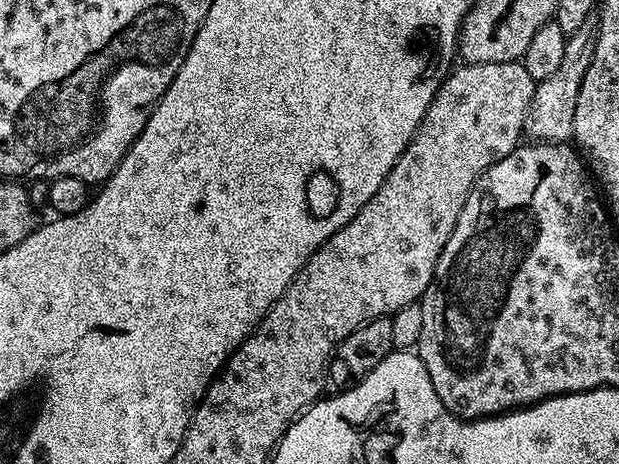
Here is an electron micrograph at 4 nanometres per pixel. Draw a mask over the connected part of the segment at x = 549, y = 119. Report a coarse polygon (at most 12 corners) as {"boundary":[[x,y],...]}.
{"boundary":[[594,27],[568,35],[563,64],[537,83],[524,133],[572,139]]}

